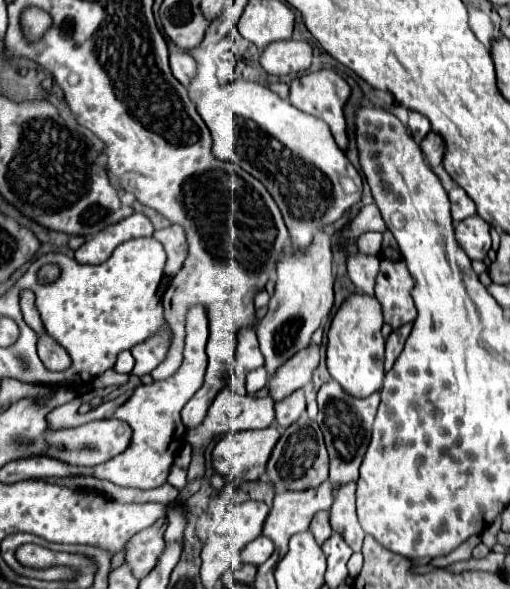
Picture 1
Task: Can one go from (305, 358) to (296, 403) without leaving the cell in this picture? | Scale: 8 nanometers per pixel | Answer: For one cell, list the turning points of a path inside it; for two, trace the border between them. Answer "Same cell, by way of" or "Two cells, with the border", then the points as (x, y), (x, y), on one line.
Two cells, with the border (275, 402), (285, 399), (286, 397), (288, 397), (288, 395), (291, 395), (292, 393), (294, 393), (294, 391), (297, 391), (298, 389), (306, 388)

